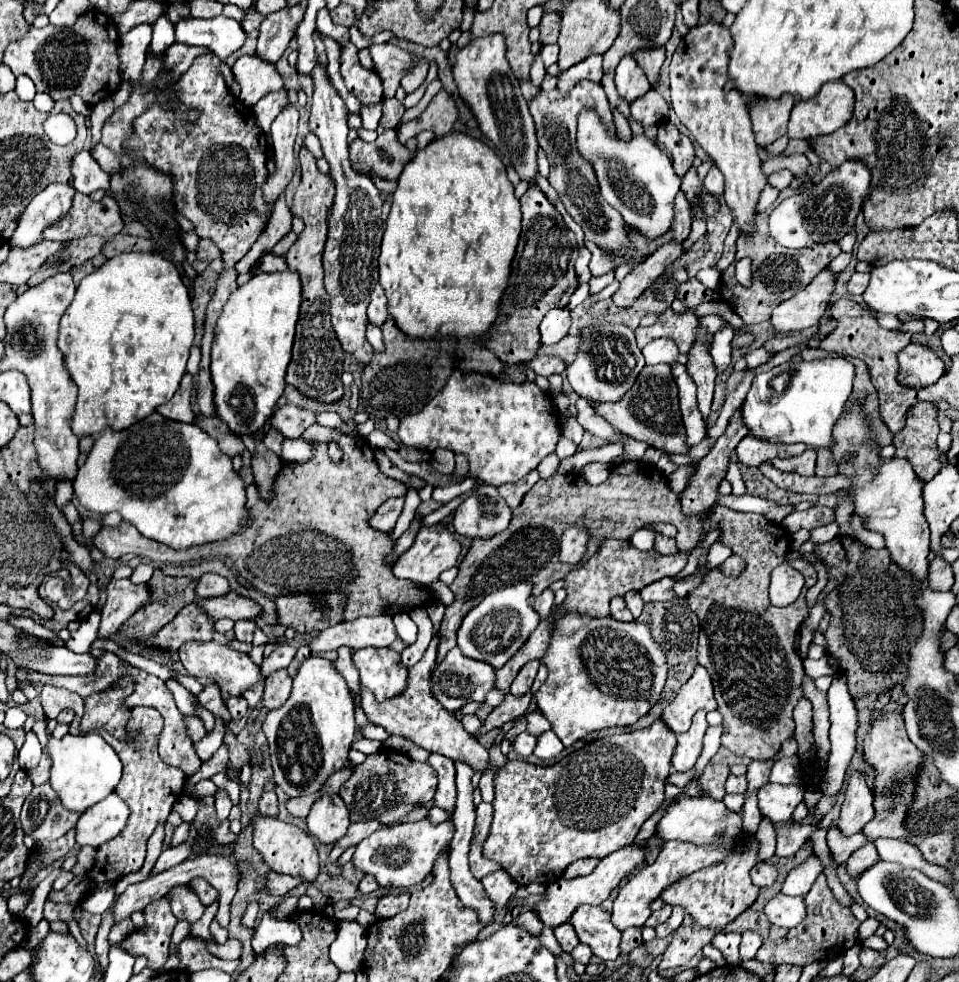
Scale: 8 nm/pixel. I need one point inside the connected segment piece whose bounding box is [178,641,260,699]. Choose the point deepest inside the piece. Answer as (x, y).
(234, 672)

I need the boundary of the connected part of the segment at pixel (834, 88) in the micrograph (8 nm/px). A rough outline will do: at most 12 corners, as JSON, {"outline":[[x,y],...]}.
{"outline":[[826,83],[796,103],[788,137],[812,139],[846,125],[854,91]]}

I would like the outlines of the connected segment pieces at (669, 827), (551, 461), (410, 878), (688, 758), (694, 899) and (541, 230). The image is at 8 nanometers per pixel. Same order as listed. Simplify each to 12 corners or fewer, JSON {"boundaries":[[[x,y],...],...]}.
{"boundaries":[[[710,797],[676,799],[656,825],[664,841],[730,843],[742,815]],[[558,455],[548,457],[538,465],[542,479],[558,473]],[[452,821],[378,829],[352,863],[378,885],[408,889],[432,873]],[[706,713],[694,715],[690,729],[678,735],[672,757],[676,771],[696,765],[702,737],[708,729]],[[758,841],[662,893],[702,927],[726,927],[758,897]],[[538,187],[486,347],[504,367],[540,349],[538,325],[578,287],[574,233]]]}

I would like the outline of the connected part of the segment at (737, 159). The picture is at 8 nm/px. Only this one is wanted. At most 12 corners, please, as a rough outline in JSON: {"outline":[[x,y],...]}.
{"outline":[[688,31],[672,109],[722,171],[740,235],[756,231],[760,169],[746,99],[724,89],[730,33]]}

